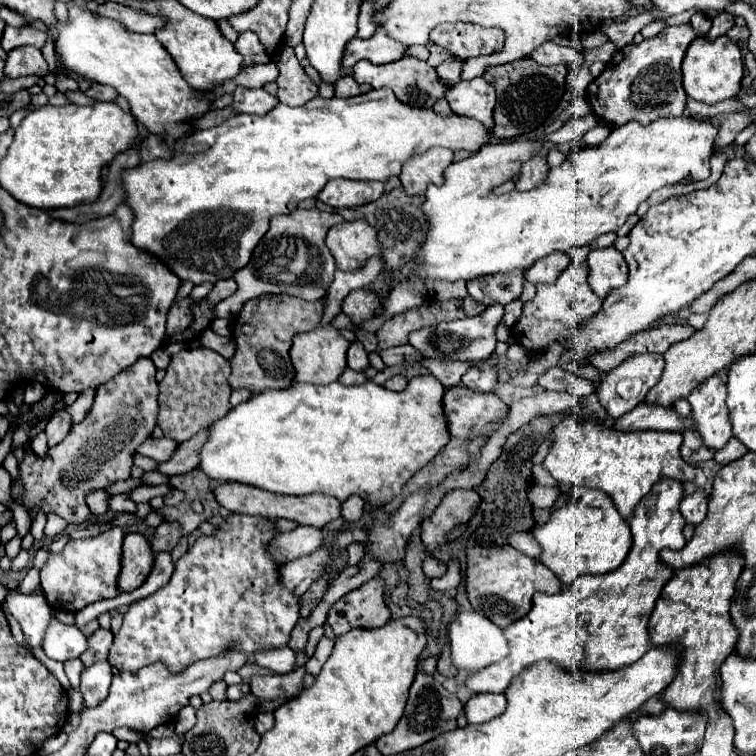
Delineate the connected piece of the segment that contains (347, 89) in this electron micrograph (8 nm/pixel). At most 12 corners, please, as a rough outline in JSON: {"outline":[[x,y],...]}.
{"outline":[[350,73],[336,81],[338,97],[364,93]]}

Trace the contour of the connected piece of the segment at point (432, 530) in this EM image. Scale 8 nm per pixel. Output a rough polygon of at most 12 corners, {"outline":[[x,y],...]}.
{"outline":[[452,489],[434,515],[422,521],[428,551],[446,541],[446,533],[468,523],[480,497]]}

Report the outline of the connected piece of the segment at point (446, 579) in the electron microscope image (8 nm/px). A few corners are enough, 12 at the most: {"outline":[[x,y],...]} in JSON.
{"outline":[[460,563],[452,567],[444,577],[432,579],[436,591],[456,589],[460,583]]}

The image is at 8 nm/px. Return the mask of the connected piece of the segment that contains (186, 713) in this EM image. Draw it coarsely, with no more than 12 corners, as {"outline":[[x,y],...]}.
{"outline":[[188,705],[176,715],[174,733],[184,735],[196,723]]}

